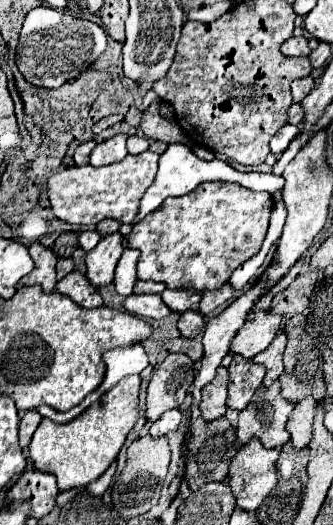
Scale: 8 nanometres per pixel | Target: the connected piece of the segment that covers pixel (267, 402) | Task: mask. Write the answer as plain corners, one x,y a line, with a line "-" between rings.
274,381
270,387
258,387
250,405
238,419
236,435
240,443
248,443
252,437
258,437
266,449
282,447
290,441
286,421
292,409
294,403
280,395
278,381

